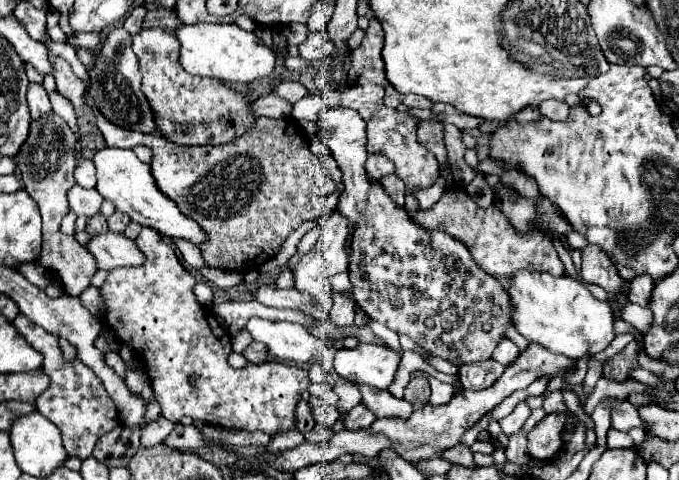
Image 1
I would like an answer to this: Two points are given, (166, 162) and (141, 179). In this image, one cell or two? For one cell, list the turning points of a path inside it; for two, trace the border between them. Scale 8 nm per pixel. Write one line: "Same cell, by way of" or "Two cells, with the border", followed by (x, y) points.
Two cells, with the border (150, 164), (151, 173), (157, 182), (157, 187), (167, 197), (175, 201), (181, 213), (197, 221), (203, 228), (203, 231), (206, 232)

